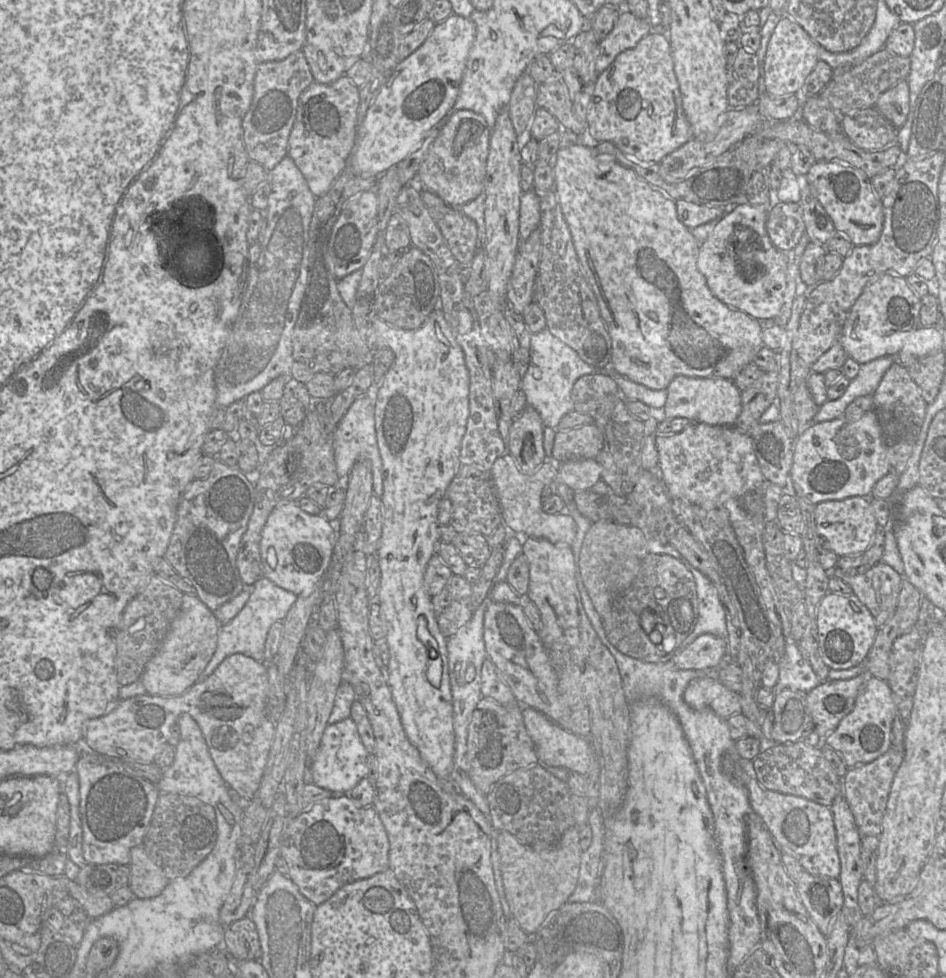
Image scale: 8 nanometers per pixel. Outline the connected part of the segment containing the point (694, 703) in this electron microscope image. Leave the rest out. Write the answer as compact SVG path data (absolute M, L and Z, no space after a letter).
M699 677L686 687L683 699L693 709L711 709L721 718L741 714L739 693L727 689L716 677Z

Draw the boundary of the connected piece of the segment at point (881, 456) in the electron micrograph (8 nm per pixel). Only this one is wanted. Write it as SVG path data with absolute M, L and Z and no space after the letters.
M872 409L858 418L839 417L813 423L794 441L790 482L795 494L817 505L827 500L843 500L852 496L871 497L876 482L891 471L888 448L876 412Z

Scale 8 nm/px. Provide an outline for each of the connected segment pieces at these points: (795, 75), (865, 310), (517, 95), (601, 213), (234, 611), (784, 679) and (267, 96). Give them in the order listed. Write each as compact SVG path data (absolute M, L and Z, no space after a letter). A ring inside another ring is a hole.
M783 15L771 35L765 55L766 92L772 96L802 94L808 76L819 61L818 46L797 22Z
M884 273L864 287L848 312L838 340L847 355L860 365L884 356L896 357L910 333L920 326L920 307L921 298L909 286L906 277Z
M526 71L517 80L507 106L507 111L518 136L530 126L532 115L537 108L536 94L537 84Z
M582 135L580 138L580 143L562 145L555 154L552 165L555 178L554 190L569 226L582 273L597 299L600 315L611 338L611 368L625 378L653 390L667 389L671 381L679 375L697 378L725 378L733 381L746 365L753 362L759 349L764 346L762 342L764 327L761 321L729 307L713 295L697 264L701 243L695 239L691 230L679 221L675 200L650 185L632 168L621 165L609 155L599 154L595 149L598 143L590 141L587 135Z
M262 577L252 587L245 588L240 594L218 607L215 614L220 628L216 650L209 663L199 676L202 681L210 676L218 665L232 654L244 654L257 662L265 662L265 641L270 627L277 621L283 621L296 602L298 596L284 590Z
M789 637L784 654L778 659L779 678L772 689L774 694L784 689L791 689L803 694L822 683L798 649L797 642Z
M302 51L284 60L259 63L253 80L251 104L242 120L242 139L247 157L271 171L288 154L288 140L296 120L302 93L314 82Z

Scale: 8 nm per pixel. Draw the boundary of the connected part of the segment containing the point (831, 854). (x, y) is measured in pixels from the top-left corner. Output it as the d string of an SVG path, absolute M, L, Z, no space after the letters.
M725 756L722 768L741 777L749 793L753 812L761 818L780 851L792 853L803 869L814 876L838 879L841 870L833 813L828 806L806 798L784 794L762 787L756 777L750 777L735 767L733 757Z

